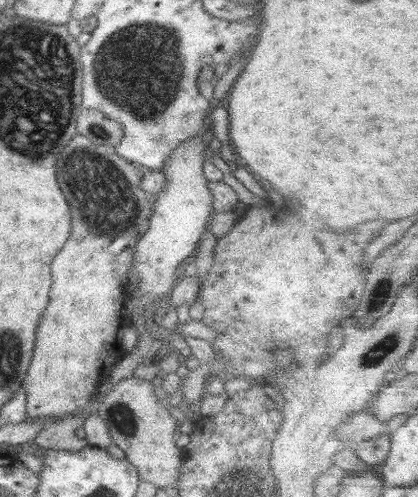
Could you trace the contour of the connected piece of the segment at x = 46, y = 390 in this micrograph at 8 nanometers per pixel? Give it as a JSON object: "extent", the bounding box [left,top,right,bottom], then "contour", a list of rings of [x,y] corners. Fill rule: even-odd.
{"extent":[24,134,156,420],"contour":[[[76,134],[70,144],[62,150],[58,158],[58,184],[70,204],[72,210],[72,234],[66,246],[58,252],[52,262],[52,292],[50,304],[42,314],[36,334],[36,350],[32,356],[32,364],[28,368],[28,376],[24,378],[26,388],[27,415],[29,420],[64,418],[78,413],[93,400],[99,383],[107,378],[114,364],[120,361],[126,351],[122,345],[125,328],[132,326],[128,316],[130,302],[130,283],[128,274],[130,263],[134,259],[134,248],[138,245],[142,234],[148,230],[149,218],[153,213],[156,196],[141,187],[145,171],[137,164],[128,162],[119,156],[115,147],[92,144],[88,138]],[[112,216],[112,222],[104,220]],[[122,232],[122,248],[110,248],[114,238],[120,238]]]}

